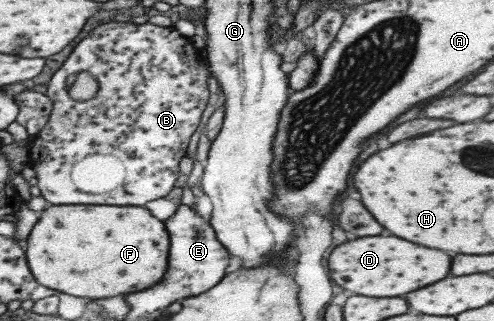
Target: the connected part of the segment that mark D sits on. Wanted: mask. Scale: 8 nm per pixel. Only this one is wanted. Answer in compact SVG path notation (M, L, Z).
M359 237L355 241L341 243L327 257L329 277L343 289L365 297L397 297L419 287L431 285L449 273L449 257L441 251L413 245L409 241L389 237Z

